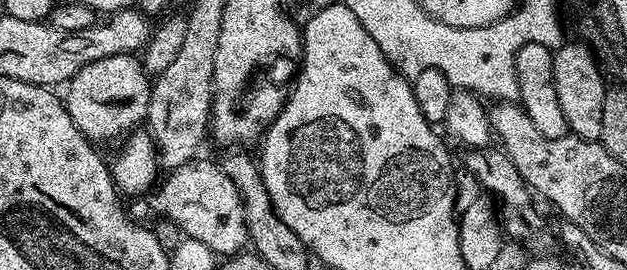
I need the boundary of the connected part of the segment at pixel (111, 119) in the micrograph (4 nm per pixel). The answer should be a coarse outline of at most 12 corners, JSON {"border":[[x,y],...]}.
{"border":[[135,54],[85,64],[66,83],[93,144],[144,125],[153,82]]}

